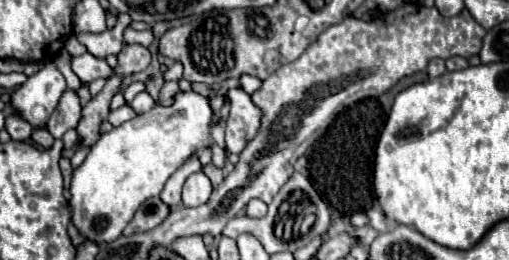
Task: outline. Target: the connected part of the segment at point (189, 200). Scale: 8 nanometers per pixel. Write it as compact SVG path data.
M203 171L193 173L183 185L183 205L185 207L199 207L211 195L211 181Z

